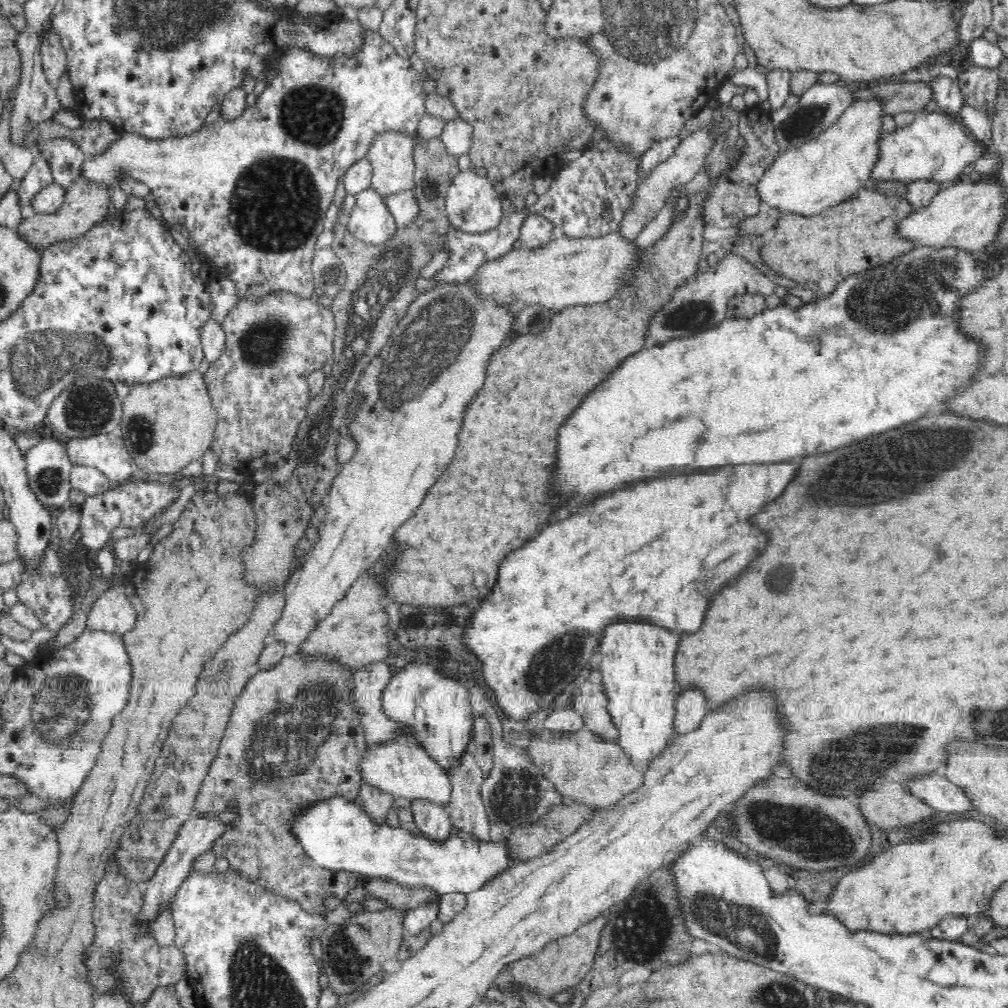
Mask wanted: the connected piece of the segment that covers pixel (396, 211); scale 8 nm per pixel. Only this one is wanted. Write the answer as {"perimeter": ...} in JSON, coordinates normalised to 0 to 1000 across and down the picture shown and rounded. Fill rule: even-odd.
{"perimeter":[[[403,188],[382,195],[382,202],[385,203],[396,228],[405,227],[408,222],[414,220],[419,211],[411,188]]]}

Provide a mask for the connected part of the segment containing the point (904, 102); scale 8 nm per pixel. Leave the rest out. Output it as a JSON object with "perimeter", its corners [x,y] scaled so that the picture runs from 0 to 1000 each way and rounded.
{"perimeter":[[[873,80],[862,84],[859,88],[845,91],[847,99],[859,96],[871,96],[878,103],[879,113],[888,114],[893,111],[906,113],[925,107],[927,88],[918,81],[878,81]]]}

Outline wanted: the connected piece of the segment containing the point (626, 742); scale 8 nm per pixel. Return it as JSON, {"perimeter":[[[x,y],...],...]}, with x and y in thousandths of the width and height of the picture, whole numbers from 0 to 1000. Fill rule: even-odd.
{"perimeter":[[[613,617],[600,623],[594,659],[602,704],[613,724],[613,736],[627,760],[640,764],[670,736],[673,688],[670,657],[675,629],[633,617]]]}

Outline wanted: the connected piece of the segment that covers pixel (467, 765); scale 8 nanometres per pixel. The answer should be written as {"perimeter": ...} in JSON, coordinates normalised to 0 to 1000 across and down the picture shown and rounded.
{"perimeter":[[[465,739],[454,757],[445,762],[448,790],[442,799],[446,800],[450,822],[466,824],[474,832],[486,832],[485,814],[476,792],[476,781],[481,772],[469,746],[469,739]]]}

